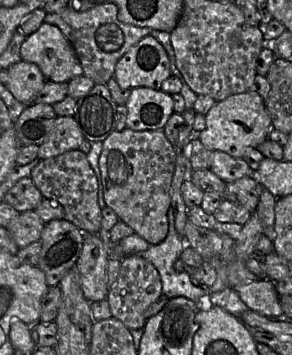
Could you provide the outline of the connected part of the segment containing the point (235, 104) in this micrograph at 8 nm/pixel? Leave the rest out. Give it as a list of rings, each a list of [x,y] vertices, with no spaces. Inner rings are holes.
[[[251,91],[236,94],[217,101],[205,114],[205,128],[198,140],[211,151],[223,151],[235,158],[242,158],[244,149],[257,148],[268,138],[271,118],[265,100]]]

